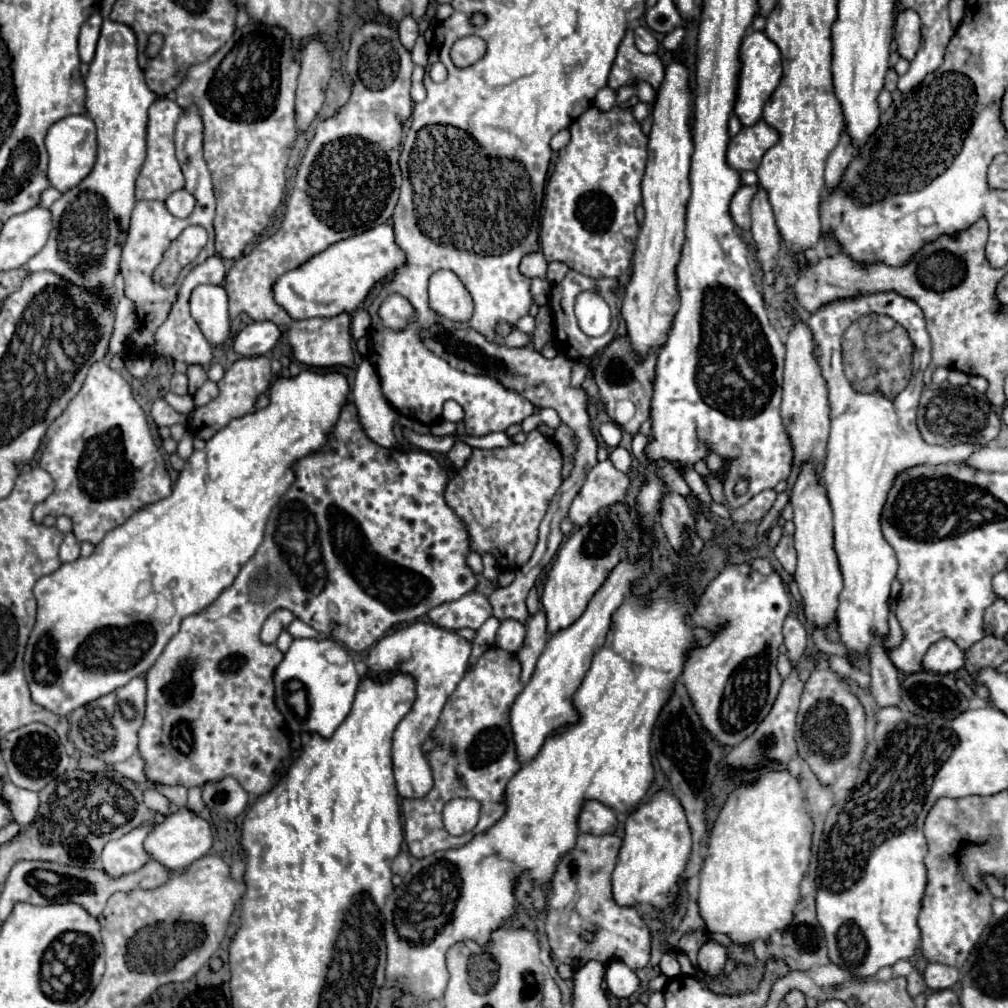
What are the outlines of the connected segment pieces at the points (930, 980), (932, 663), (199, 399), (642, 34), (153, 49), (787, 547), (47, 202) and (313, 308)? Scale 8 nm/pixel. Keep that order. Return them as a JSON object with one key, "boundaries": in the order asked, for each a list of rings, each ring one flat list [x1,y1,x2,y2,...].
{"boundaries":[[[927,964,925,984,929,990,947,990,959,982,959,970,945,964]],[[939,640,933,644,925,656,923,668,937,674,957,672,963,666,965,652,953,640]],[[207,380,195,394,193,394,193,400,195,400,195,406,203,406,203,404,207,404,209,400,213,400,215,396,219,394,219,390,217,390,217,384,215,382,211,382,211,380]],[[637,26,637,28,635,28,635,46,637,46,643,54,655,54,659,44,657,44,655,36,653,36,649,30,645,30,643,26]],[[151,34,149,40,147,40,147,50,145,50,147,56,149,56,149,58,157,56,159,50,161,50,161,46,163,46,163,36,161,36,161,34]],[[787,522,785,524,785,530,783,530,783,536,777,544,777,560,781,562,781,566,785,568,785,572,793,574,795,572,795,546,793,546,793,532,795,532,795,526,793,522]],[[53,187,47,188,42,194,39,202,39,206,43,206,44,208,50,208,50,206,62,196,58,190]],[[381,224,363,234,335,242,311,260,279,276,273,284,273,300,293,318,333,318,343,312,353,314,369,290,387,274,405,264,405,256,393,240,393,228]]]}

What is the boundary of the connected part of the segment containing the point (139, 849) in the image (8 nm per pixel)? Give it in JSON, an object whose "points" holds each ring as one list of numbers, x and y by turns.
{"points":[[145,824,121,836,119,840,107,842,101,854,105,872,117,878,117,876,135,872,145,862,149,862,149,854,143,850,143,840,151,830,153,830,153,824]]}

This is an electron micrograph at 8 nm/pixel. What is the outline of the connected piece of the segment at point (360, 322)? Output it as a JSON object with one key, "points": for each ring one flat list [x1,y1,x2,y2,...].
{"points":[[357,310,353,314,353,318,351,318,351,334,353,334,355,342,367,334,369,324,371,324,371,320,369,320,369,314,365,310]]}

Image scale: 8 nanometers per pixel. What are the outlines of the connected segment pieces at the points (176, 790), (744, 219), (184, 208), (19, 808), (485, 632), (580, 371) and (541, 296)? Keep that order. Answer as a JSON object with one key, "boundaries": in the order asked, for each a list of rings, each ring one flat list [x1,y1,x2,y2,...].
{"boundaries":[[[155,786,163,796,167,796,173,804,177,804,179,808,187,808,187,790,183,786]],[[741,186,733,200,731,200,731,206,729,206,729,212,731,212,731,218,733,222,743,228,743,230,749,230,751,228,751,212,749,212,749,204,751,204,751,198,753,194,757,192,757,186]],[[177,190,177,192,171,192,171,196,167,196,165,208,177,218,187,218,195,208,195,198,187,190]],[[9,780,3,784,3,798,7,800,13,816,15,816,15,822,25,828,27,824,31,824,31,820,35,818,37,814,37,808,39,808,39,796,31,790,23,790,23,788,17,788,15,784,11,784]],[[491,616,485,624,483,624,483,628,479,628,477,630,477,636,475,636,475,640,473,640,473,650,471,650,471,658,469,658,469,668,473,668,473,664,477,662,477,658,489,648,489,646,493,646,493,640,495,640,495,632,497,632,497,628,499,628,499,620,495,620,495,616]],[[585,358,577,360,577,364,573,366,573,372,571,372,571,386,573,388,579,388,583,384,587,370,589,370,589,360,585,360]],[[533,278,533,282,531,282,531,294,533,294,535,304,545,306,545,280]]]}

